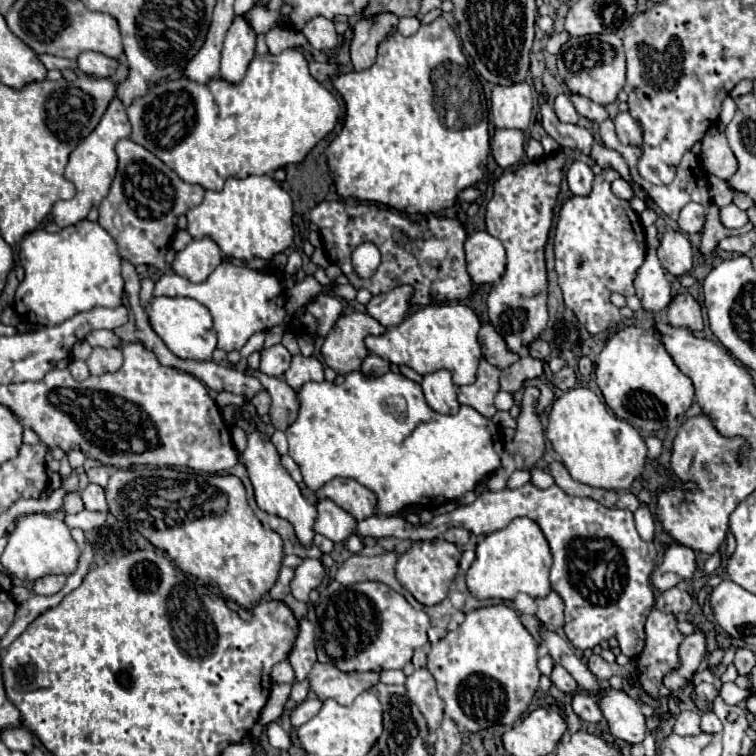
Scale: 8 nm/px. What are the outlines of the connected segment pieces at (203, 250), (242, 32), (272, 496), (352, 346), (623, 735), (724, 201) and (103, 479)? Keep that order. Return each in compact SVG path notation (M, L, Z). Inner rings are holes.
M204 236L194 238L184 250L180 250L172 268L176 274L192 282L200 282L206 280L220 262L222 262L222 250L212 238Z
M236 16L224 40L220 76L228 82L240 82L246 74L248 64L254 58L256 52L254 48L256 48L256 32L252 30L246 16Z
M238 416L236 418L236 426L244 428L246 434L248 434L248 446L246 450L242 452L242 462L246 464L246 470L250 474L250 480L252 480L252 486L254 486L254 492L256 492L256 502L262 510L266 510L268 514L276 514L280 518L286 518L292 526L294 526L294 532L296 532L296 538L298 538L298 544L302 548L310 548L312 546L312 540L314 540L314 522L316 522L316 506L302 498L296 482L290 478L290 474L284 470L284 466L280 464L280 454L276 452L274 444L270 442L268 436L264 436L262 432L258 432L258 428L254 428L244 416Z
M352 312L342 316L322 344L324 362L342 376L360 370L364 358L368 356L364 338L368 334L382 334L384 330L386 328L370 314Z
M600 684L600 692L598 706L610 724L612 736L626 740L628 744L642 742L646 736L646 724L640 704L624 690L616 690L608 684Z
M710 176L708 182L710 182L710 196L712 196L712 202L718 204L720 208L728 206L728 204L732 202L732 196L734 196L732 186L730 186L728 182L716 178L716 176Z
M104 466L90 468L86 474L88 474L88 480L94 482L94 484L100 484L100 486L106 486L106 484L108 484L108 476L110 476L110 472L108 472Z

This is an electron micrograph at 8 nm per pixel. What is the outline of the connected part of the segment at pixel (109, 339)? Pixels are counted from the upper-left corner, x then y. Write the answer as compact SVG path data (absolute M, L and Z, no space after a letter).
M96 330L90 332L86 342L90 346L102 346L102 348L118 348L122 344L122 340L112 332L112 330Z

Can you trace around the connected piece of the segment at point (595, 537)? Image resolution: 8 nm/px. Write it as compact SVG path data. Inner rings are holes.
M528 482L514 490L504 488L500 492L482 492L472 504L440 514L430 524L414 526L400 516L378 518L374 514L358 522L356 534L362 538L396 536L400 540L434 540L448 528L466 528L474 536L484 538L506 528L518 516L528 516L538 522L550 544L554 556L550 584L552 590L560 592L566 604L564 632L572 646L586 650L594 648L602 640L616 638L622 654L628 658L638 658L646 642L644 622L654 608L650 574L656 566L658 552L654 542L644 542L638 536L630 510L606 508L592 498L574 498L558 486L540 490Z

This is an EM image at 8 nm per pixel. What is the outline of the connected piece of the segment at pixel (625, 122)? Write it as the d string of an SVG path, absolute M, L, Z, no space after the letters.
M620 112L614 118L614 124L616 124L616 134L622 144L632 144L632 146L642 144L642 132L640 132L636 120L628 112Z

